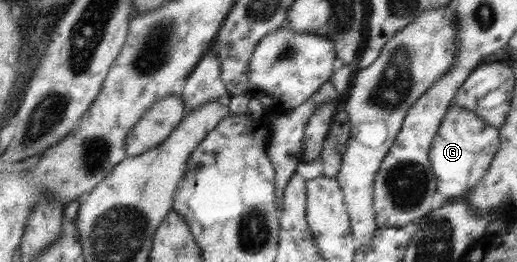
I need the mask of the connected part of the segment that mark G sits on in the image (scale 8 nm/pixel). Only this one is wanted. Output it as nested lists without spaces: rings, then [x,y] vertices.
[[[451,105],[440,123],[437,135],[431,142],[430,164],[438,192],[448,199],[462,199],[476,187],[489,170],[500,146],[499,129],[490,126],[478,116]]]

